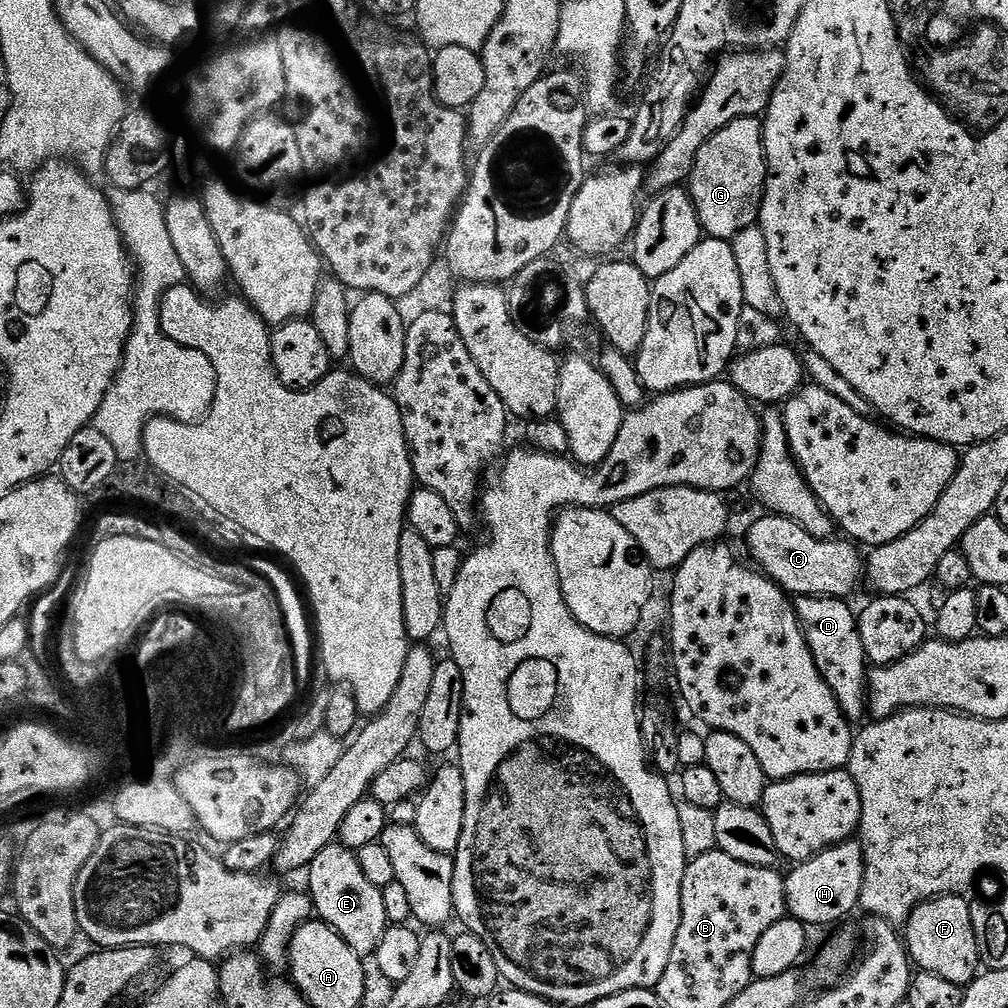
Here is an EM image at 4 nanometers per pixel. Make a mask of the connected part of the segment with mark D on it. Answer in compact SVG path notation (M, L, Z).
M798 596L794 607L800 619L800 628L804 632L806 642L810 646L810 654L814 658L814 666L818 666L818 674L830 686L842 714L850 721L863 721L868 706L868 674L870 665L868 655L862 646L862 634L857 613L852 612L847 599L836 600L832 596Z

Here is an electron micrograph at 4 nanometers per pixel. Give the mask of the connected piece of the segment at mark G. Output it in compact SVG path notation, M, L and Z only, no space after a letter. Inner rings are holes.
M747 116L722 126L722 130L711 136L706 146L702 146L702 150L698 150L698 158L686 181L686 191L696 207L701 229L713 240L731 242L742 230L753 227L760 219L760 207L767 177L768 163L764 153L763 123L755 116Z

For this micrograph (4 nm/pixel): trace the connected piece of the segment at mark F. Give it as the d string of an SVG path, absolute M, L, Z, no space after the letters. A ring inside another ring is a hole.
M963 895L938 896L920 904L910 914L902 932L908 955L919 971L938 974L938 978L961 986L971 984L981 967L978 938L974 938L972 904L964 899Z

